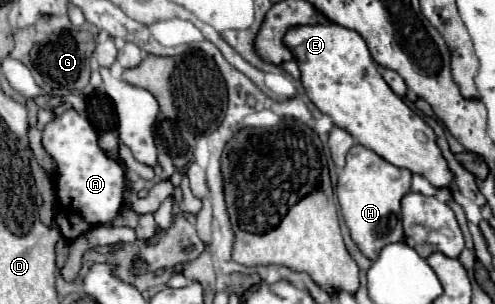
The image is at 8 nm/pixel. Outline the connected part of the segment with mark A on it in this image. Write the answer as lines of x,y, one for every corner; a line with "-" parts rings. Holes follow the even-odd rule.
69,109
63,115
59,115
55,121
51,121
43,131
43,147
57,163
57,173
51,175
55,187
57,187
57,193
69,191
71,209
75,209
79,215
79,217
75,217
67,209
61,209
57,213
59,225
69,223
69,231
65,231
67,239
75,239
81,233
89,231
93,225
97,225
101,221
111,221
117,217
121,203
123,203
125,173
117,161
109,159
101,151
101,147
97,143
97,133
83,115
79,115
75,109
-
73,223
79,223
79,227
75,229

